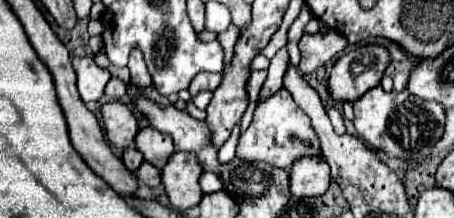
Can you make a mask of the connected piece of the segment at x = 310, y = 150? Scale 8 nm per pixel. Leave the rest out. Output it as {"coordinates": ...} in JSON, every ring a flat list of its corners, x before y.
{"coordinates":[[285,88,257,104,253,122,247,132,241,134,237,144,237,158,247,162,267,162,277,168,289,168,299,156,311,154,319,154,317,134,311,128,309,116,295,104]]}

